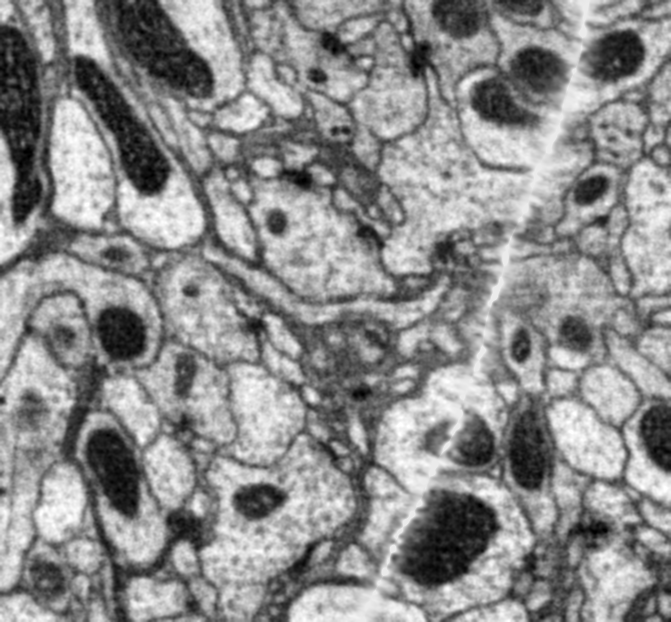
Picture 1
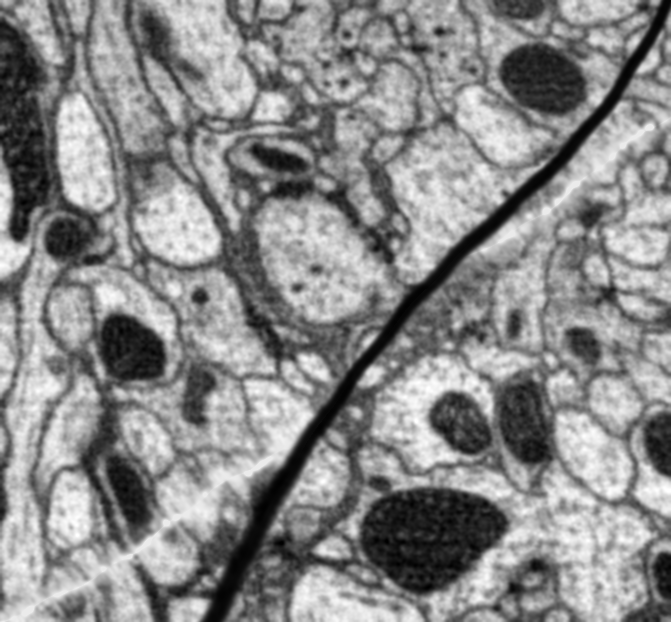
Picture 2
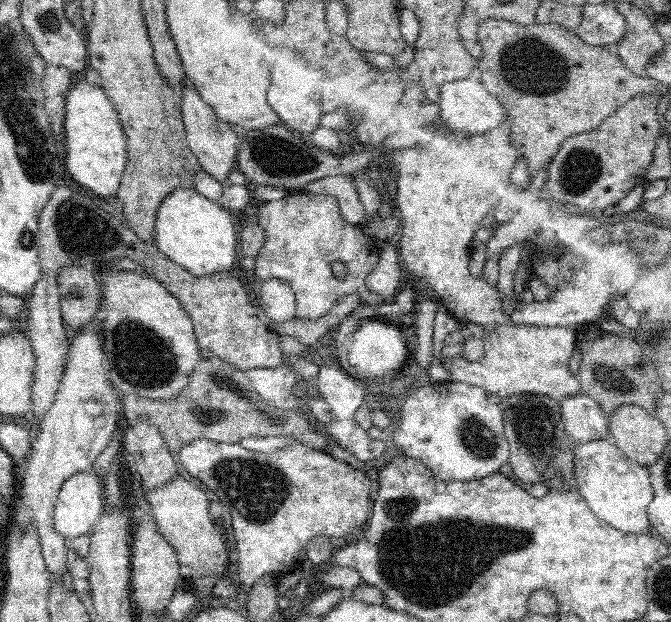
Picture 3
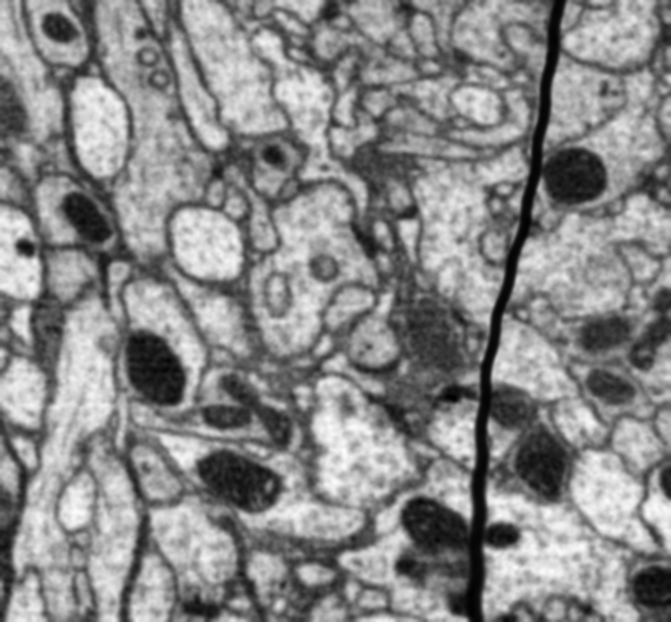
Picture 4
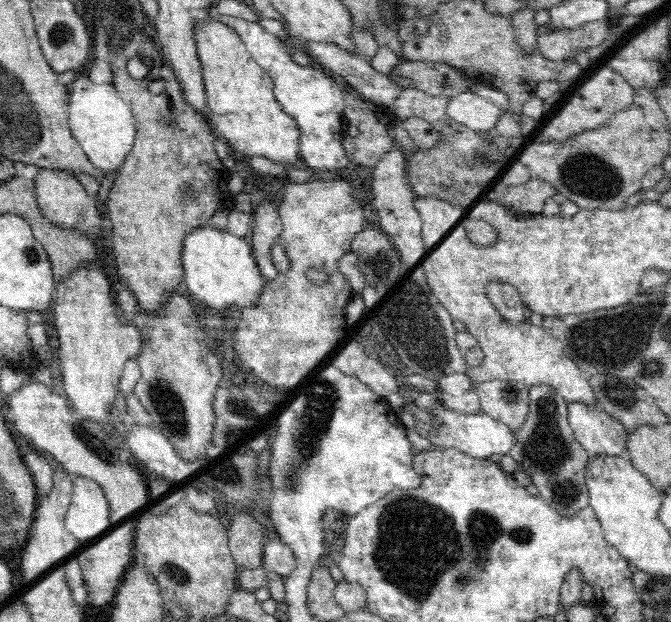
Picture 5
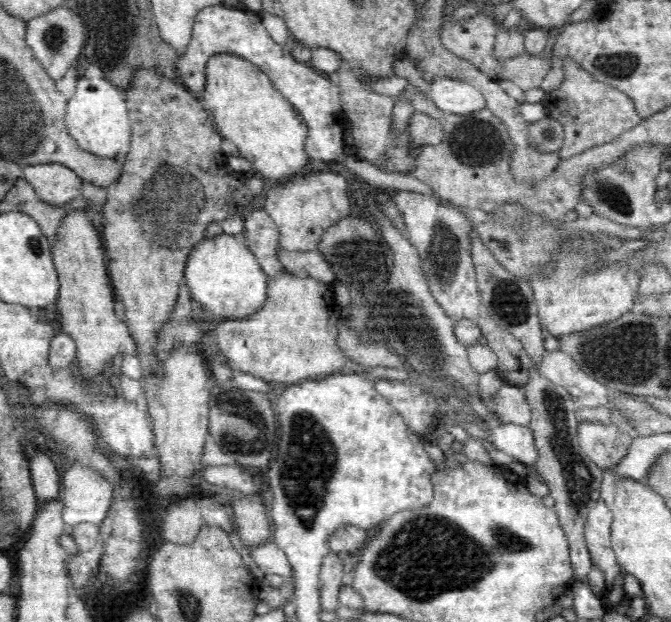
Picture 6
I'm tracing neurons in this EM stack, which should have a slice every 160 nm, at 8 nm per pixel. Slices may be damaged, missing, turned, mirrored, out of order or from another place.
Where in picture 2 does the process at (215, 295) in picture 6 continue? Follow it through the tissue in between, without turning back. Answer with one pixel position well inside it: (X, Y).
(175, 223)

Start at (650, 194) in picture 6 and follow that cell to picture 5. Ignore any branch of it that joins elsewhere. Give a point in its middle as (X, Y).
(598, 172)

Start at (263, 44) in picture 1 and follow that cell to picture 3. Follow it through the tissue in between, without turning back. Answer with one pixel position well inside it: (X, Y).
(304, 28)

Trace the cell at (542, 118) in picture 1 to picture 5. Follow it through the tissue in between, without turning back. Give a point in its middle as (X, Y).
(470, 110)

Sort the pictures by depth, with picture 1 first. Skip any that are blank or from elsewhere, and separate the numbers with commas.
1, 2, 3, 4, 5, 6

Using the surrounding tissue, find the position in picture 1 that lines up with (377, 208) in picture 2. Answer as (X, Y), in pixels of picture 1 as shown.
(369, 201)

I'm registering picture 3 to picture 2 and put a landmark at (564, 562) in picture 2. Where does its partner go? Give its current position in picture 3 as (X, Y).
(571, 575)

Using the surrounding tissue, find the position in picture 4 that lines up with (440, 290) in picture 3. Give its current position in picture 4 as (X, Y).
(447, 287)

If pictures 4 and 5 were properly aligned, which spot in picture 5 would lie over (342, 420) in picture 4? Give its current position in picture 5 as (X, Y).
(322, 406)

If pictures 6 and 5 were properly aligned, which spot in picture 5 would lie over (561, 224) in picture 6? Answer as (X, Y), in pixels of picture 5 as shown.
(554, 216)

